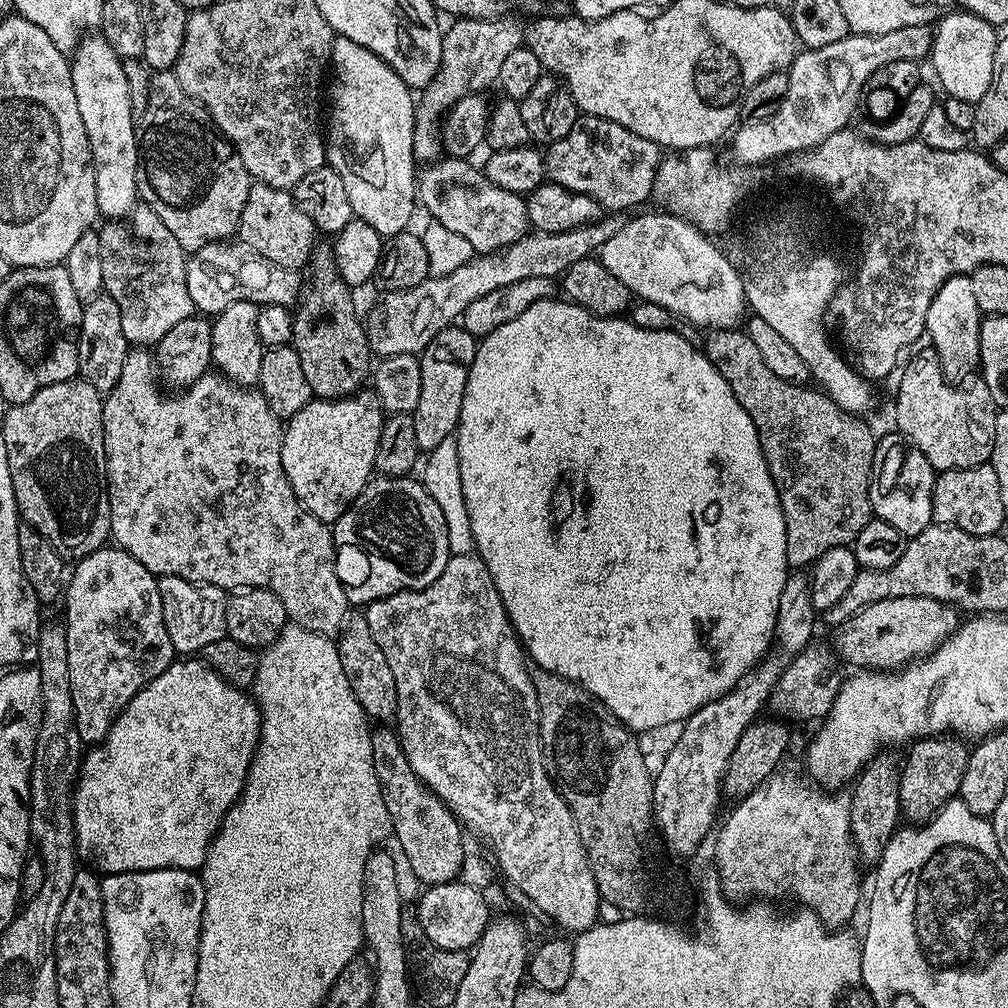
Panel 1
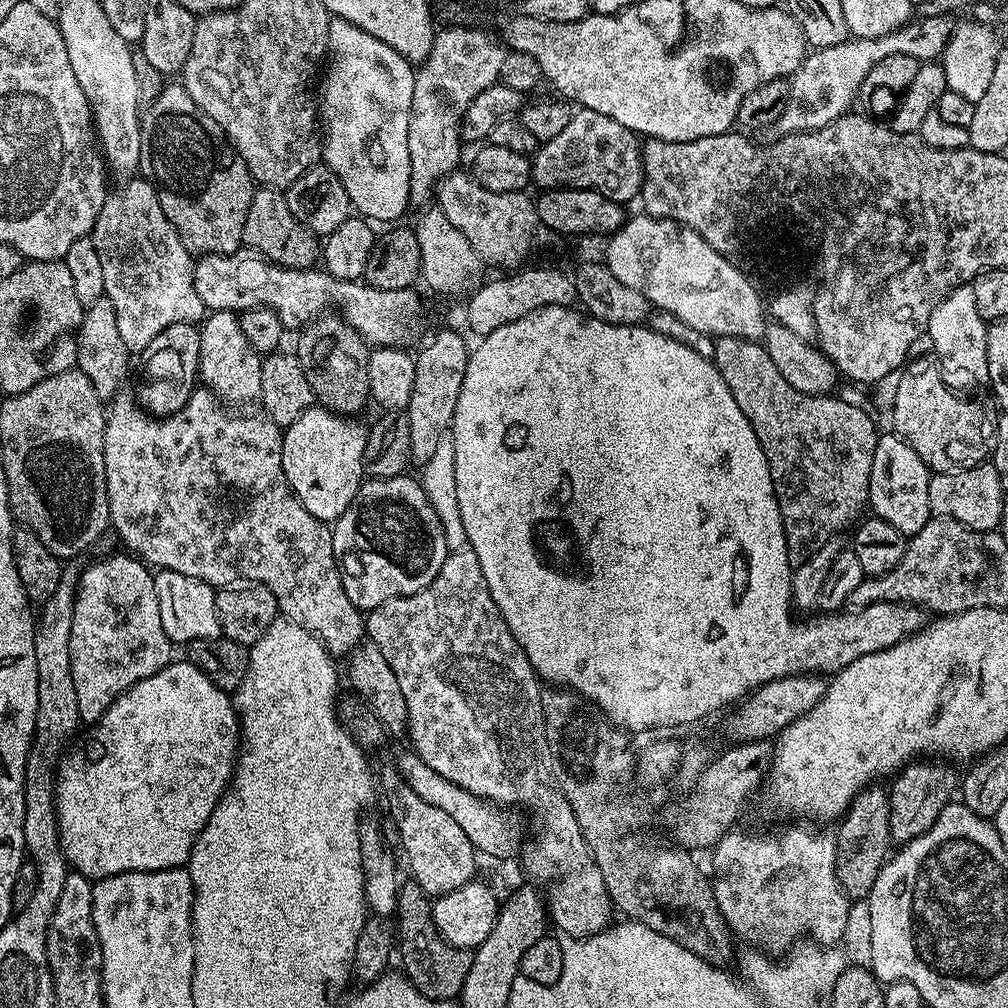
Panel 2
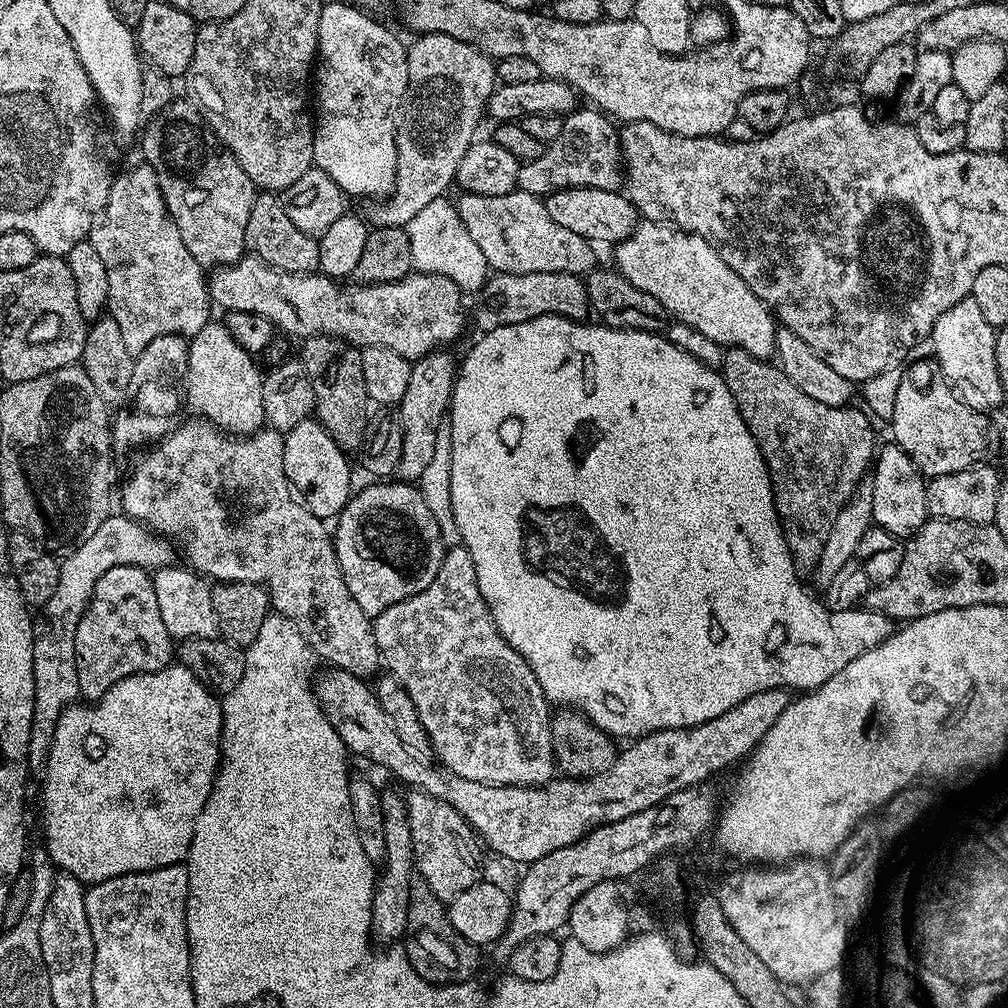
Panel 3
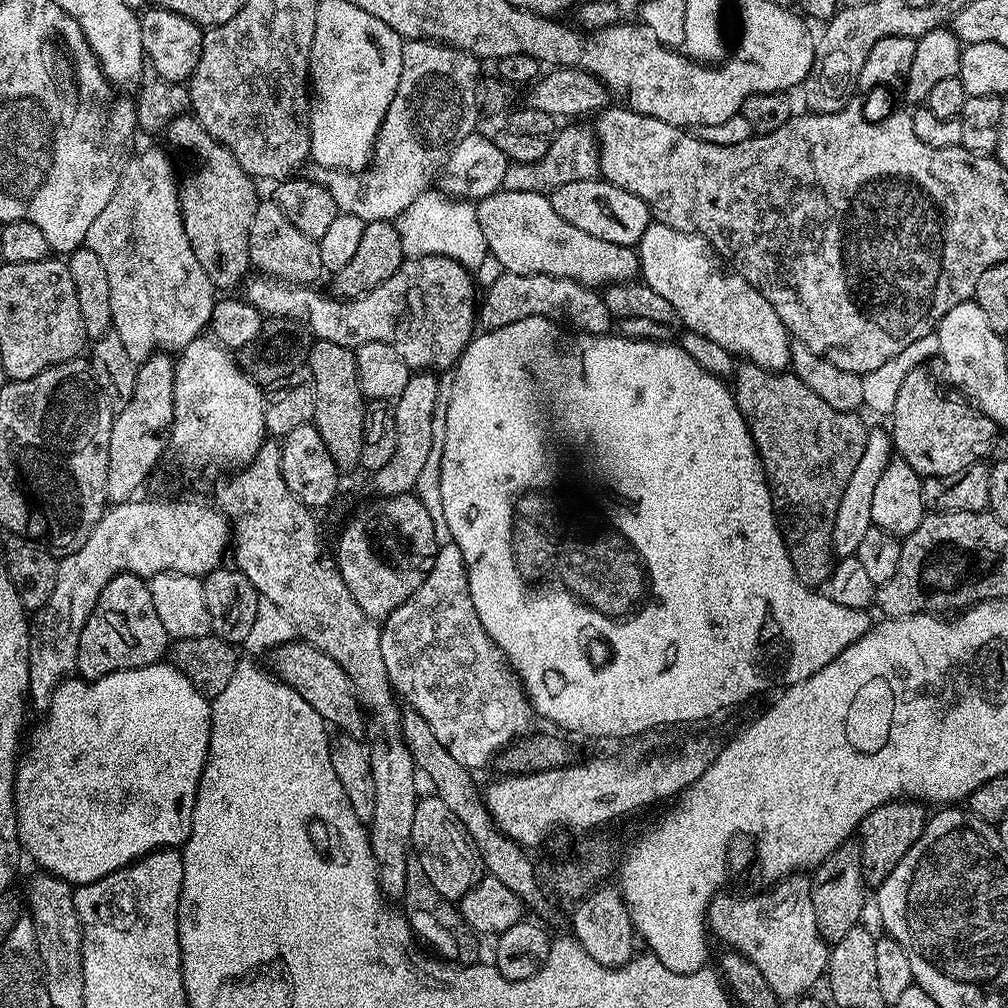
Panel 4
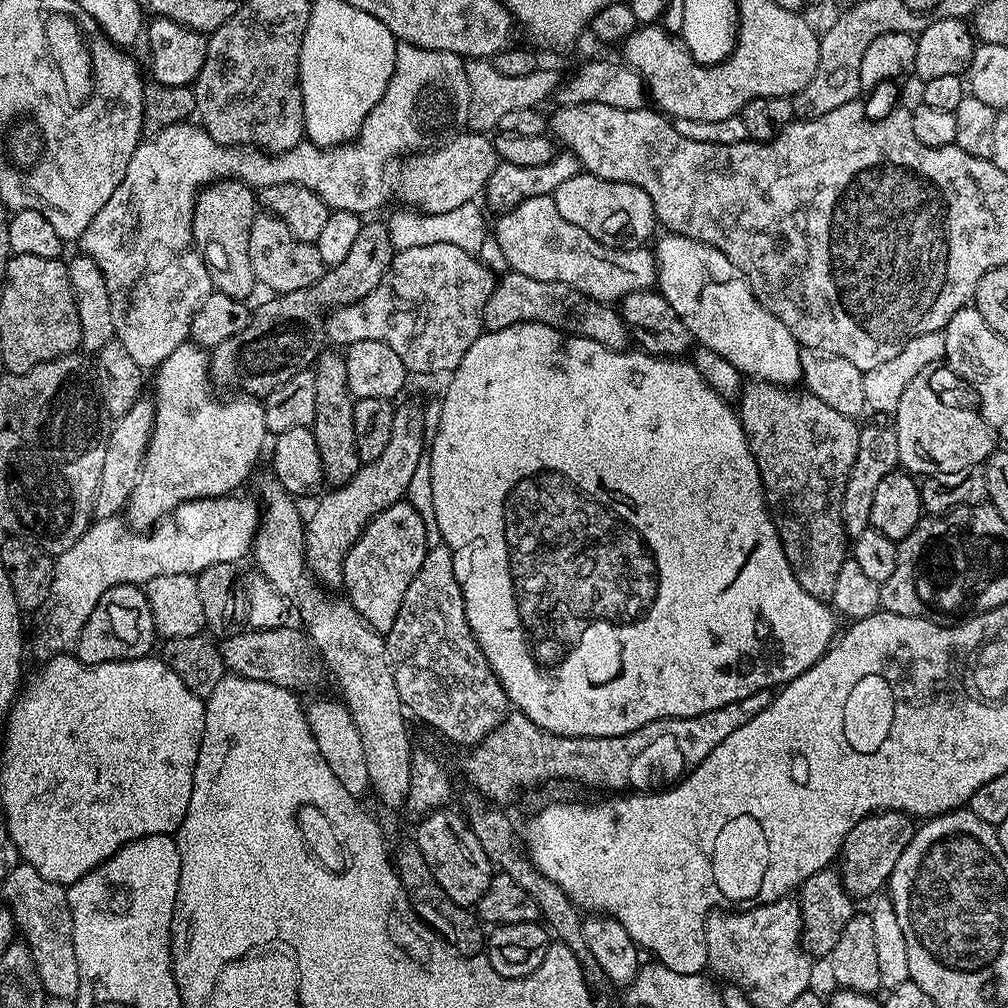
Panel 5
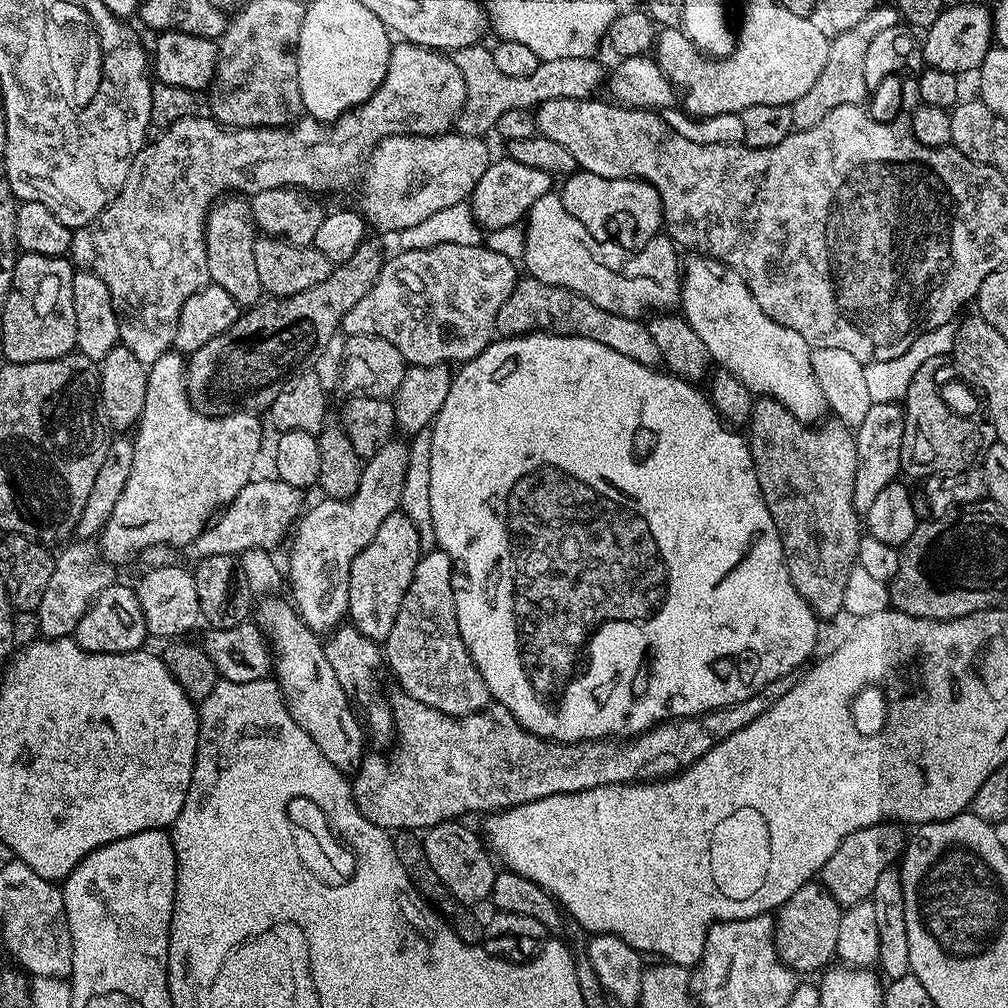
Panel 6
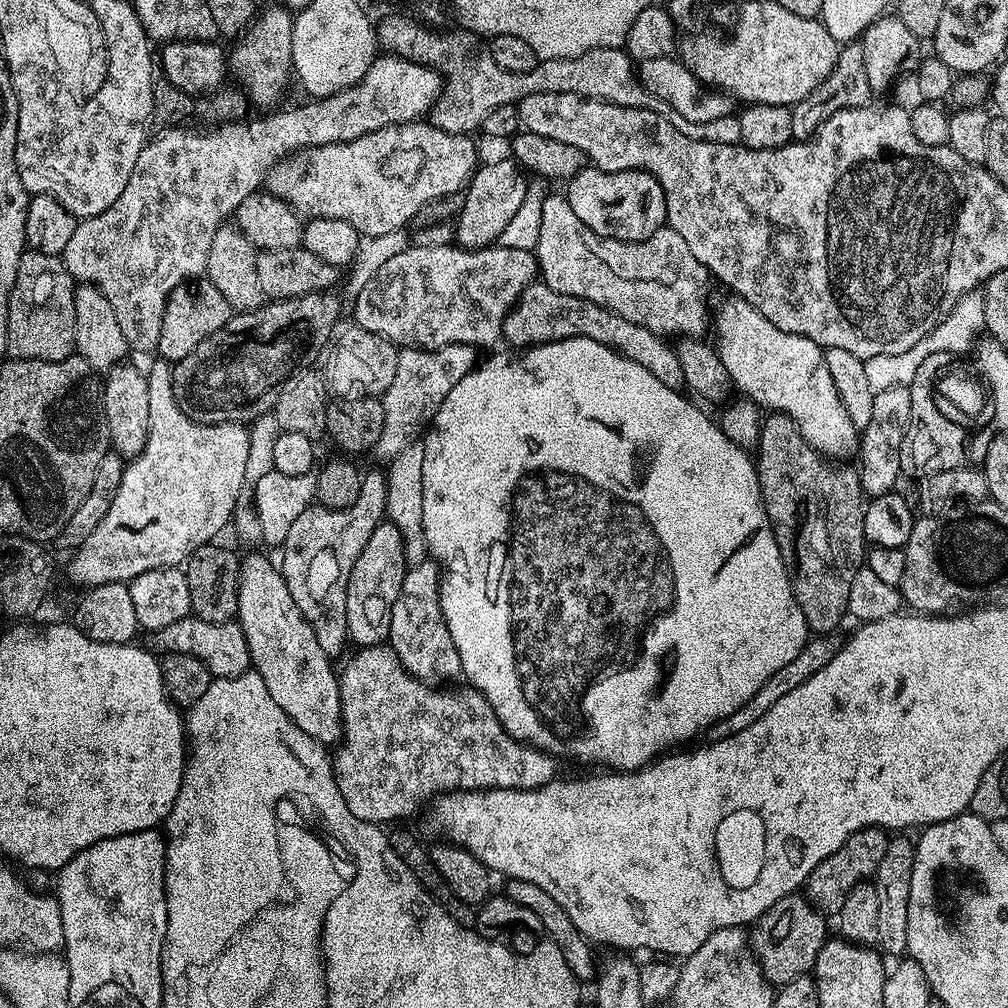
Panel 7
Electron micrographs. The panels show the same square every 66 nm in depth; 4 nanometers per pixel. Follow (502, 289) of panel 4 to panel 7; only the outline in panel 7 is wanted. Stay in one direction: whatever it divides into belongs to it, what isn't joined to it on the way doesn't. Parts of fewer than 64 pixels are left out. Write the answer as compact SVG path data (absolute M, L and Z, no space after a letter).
M534 282L522 290L518 302L506 314L500 334L503 343L512 344L508 346L516 350L534 348L537 344L549 344L566 338L590 338L590 342L602 342L602 346L614 350L622 358L638 362L638 366L650 370L658 382L675 389L679 389L682 384L676 351L665 337L655 336L646 330L646 326L629 322L586 298L574 298L574 294L558 294L558 290L550 290L550 286L543 282Z

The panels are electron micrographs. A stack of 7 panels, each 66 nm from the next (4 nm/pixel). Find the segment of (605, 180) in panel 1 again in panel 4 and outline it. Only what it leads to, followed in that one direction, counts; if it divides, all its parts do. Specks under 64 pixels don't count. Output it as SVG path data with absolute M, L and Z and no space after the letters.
M572 122L569 128L561 127L551 137L546 158L529 164L509 163L504 179L504 188L509 192L543 192L551 194L566 182L595 180L600 176L600 146L596 143L596 133L591 127L583 128L583 123Z

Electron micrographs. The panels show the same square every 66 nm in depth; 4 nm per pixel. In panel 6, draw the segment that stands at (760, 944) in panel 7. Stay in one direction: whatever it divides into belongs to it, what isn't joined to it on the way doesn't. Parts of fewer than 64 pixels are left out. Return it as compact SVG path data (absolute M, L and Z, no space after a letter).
M809 882L794 890L774 916L776 949L782 963L797 974L827 969L836 956L841 913L840 903L819 882Z

